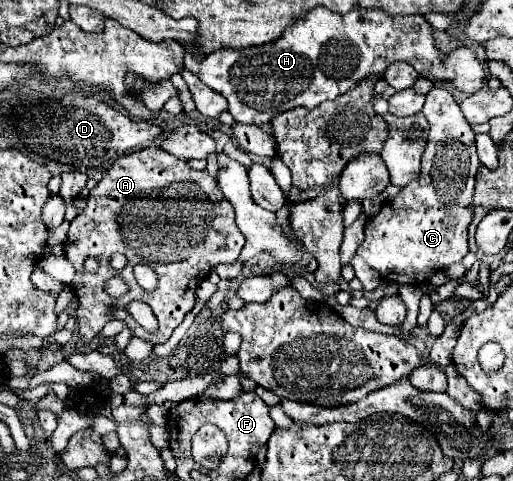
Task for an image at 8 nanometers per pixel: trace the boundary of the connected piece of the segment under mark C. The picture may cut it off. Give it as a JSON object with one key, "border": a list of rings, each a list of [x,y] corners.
{"border":[[[439,86],[431,88],[425,100],[425,106],[423,106],[423,114],[431,130],[429,130],[427,148],[421,158],[421,174],[417,180],[401,188],[401,192],[393,200],[385,202],[381,210],[367,220],[365,240],[357,250],[357,254],[383,278],[393,276],[393,274],[405,276],[405,278],[393,280],[397,284],[423,284],[427,282],[431,272],[443,270],[453,262],[461,262],[461,258],[467,254],[467,228],[473,220],[471,196],[475,188],[475,174],[481,164],[477,156],[477,148],[475,148],[475,134],[471,126],[467,124],[459,104],[451,96],[451,92],[445,88],[439,88]]]}

